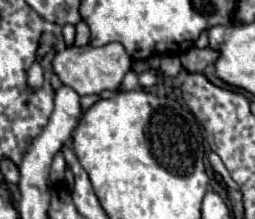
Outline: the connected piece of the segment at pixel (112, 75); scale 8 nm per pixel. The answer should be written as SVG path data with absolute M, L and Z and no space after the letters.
M118 42L100 46L100 48L68 46L66 50L56 52L56 56L52 60L52 70L62 80L62 84L74 88L80 96L100 94L102 90L114 90L122 84L124 74L130 70L130 56Z

